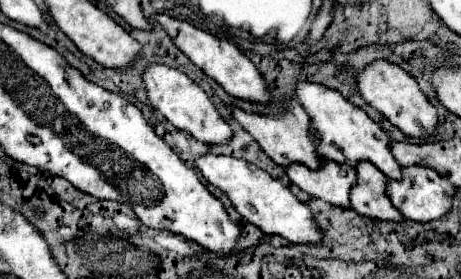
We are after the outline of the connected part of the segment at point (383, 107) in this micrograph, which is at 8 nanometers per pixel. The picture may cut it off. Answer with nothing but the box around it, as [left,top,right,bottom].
[356,60,438,138]

